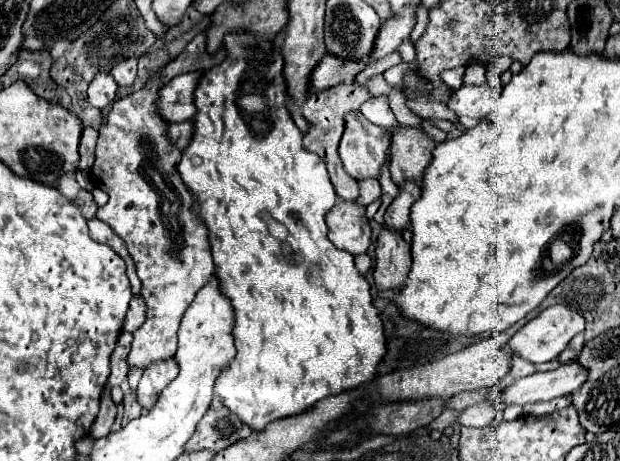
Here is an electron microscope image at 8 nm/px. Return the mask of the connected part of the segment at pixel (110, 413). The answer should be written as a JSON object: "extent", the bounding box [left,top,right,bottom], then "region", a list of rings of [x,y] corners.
{"extent":[90,389,116,439],"region":[[[104,389],[100,413],[98,413],[98,417],[96,417],[94,425],[92,425],[92,431],[90,431],[92,439],[106,437],[106,435],[110,433],[110,429],[112,429],[114,419],[116,419],[116,405],[114,405],[114,401],[112,401],[112,397],[110,397],[110,391]]]}

